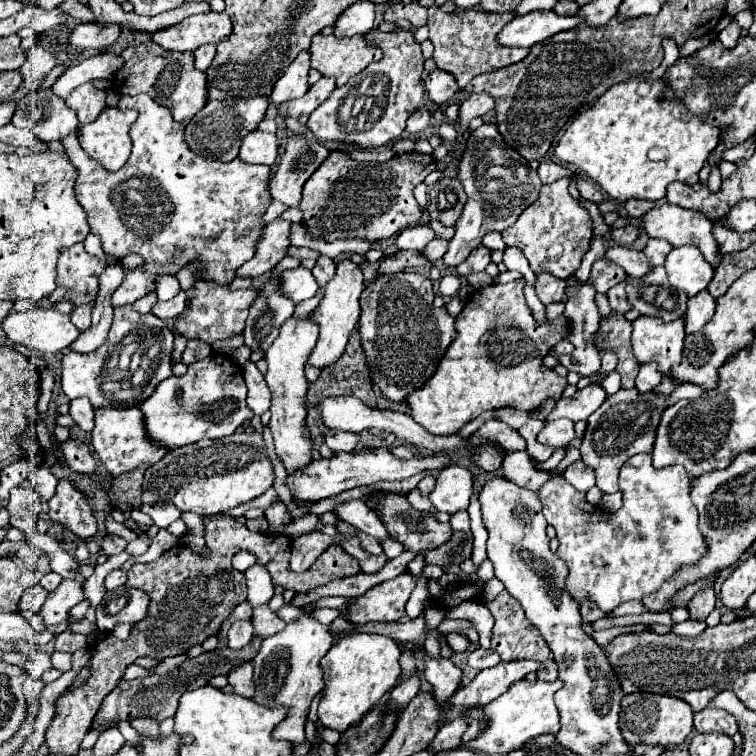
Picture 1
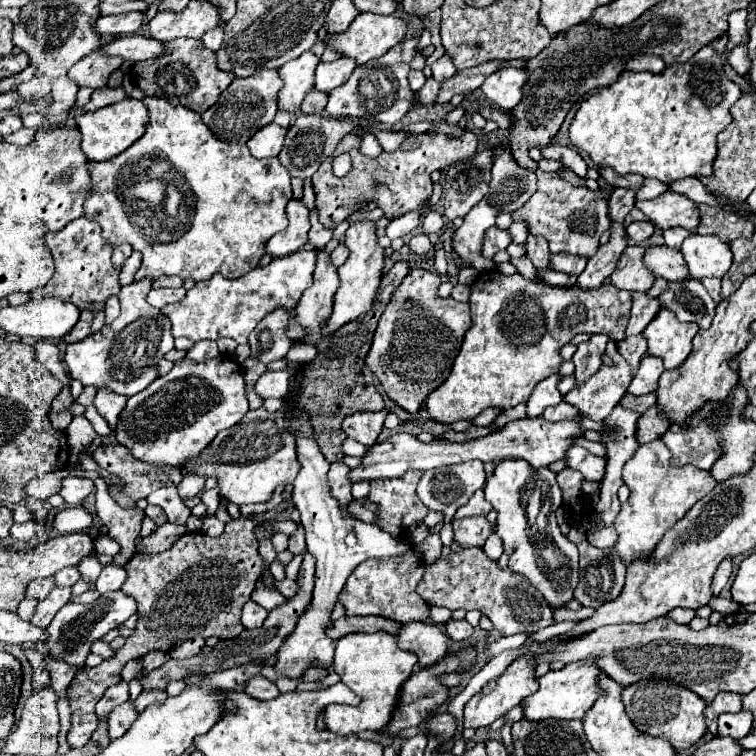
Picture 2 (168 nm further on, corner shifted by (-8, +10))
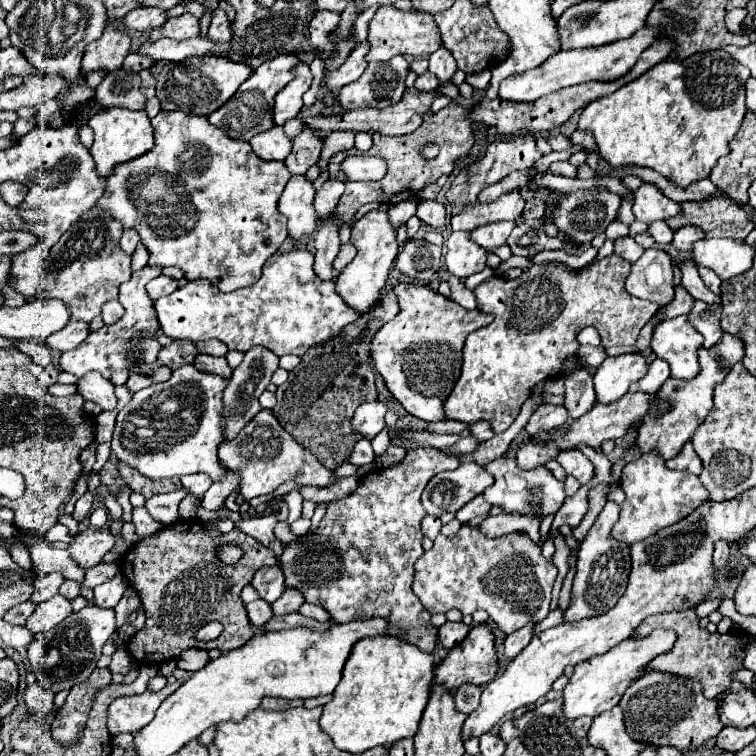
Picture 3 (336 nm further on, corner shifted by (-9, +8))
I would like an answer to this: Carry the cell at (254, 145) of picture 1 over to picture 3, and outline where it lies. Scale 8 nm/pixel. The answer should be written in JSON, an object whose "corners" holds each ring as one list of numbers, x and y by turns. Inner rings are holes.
{"corners":[[281,126,261,132,249,140,253,152,263,160,285,160,291,152,291,140,285,136]]}

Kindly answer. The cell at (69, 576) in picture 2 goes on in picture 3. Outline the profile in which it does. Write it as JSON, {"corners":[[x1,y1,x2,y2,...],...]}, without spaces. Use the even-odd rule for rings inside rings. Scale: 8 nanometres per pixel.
{"corners":[[65,580,63,586,61,586,61,590,59,590,59,594,63,594,67,600,73,600,75,596,79,596,79,588,81,588,79,582,75,582,75,580]]}

